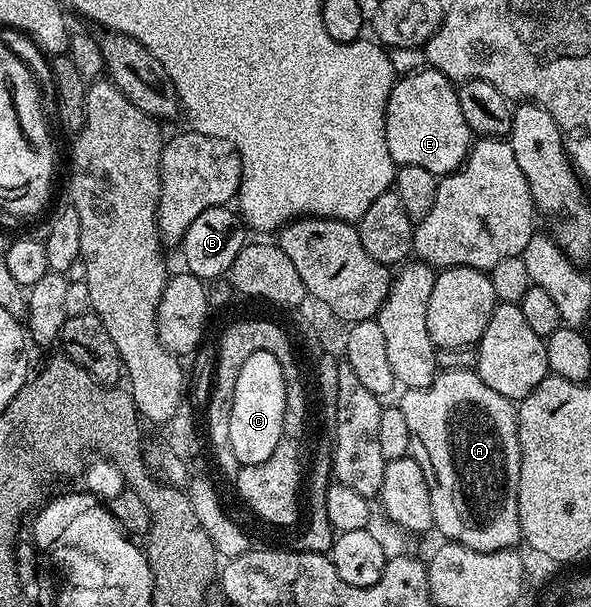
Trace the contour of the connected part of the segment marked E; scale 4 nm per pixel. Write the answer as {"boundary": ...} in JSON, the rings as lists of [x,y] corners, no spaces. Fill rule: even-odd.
{"boundary":[[[422,68],[408,77],[400,76],[391,88],[385,139],[396,166],[425,167],[425,171],[442,179],[463,168],[467,154],[471,152],[473,134],[469,123],[465,123],[465,115],[461,115],[459,94],[452,78],[446,77],[437,68]]]}

